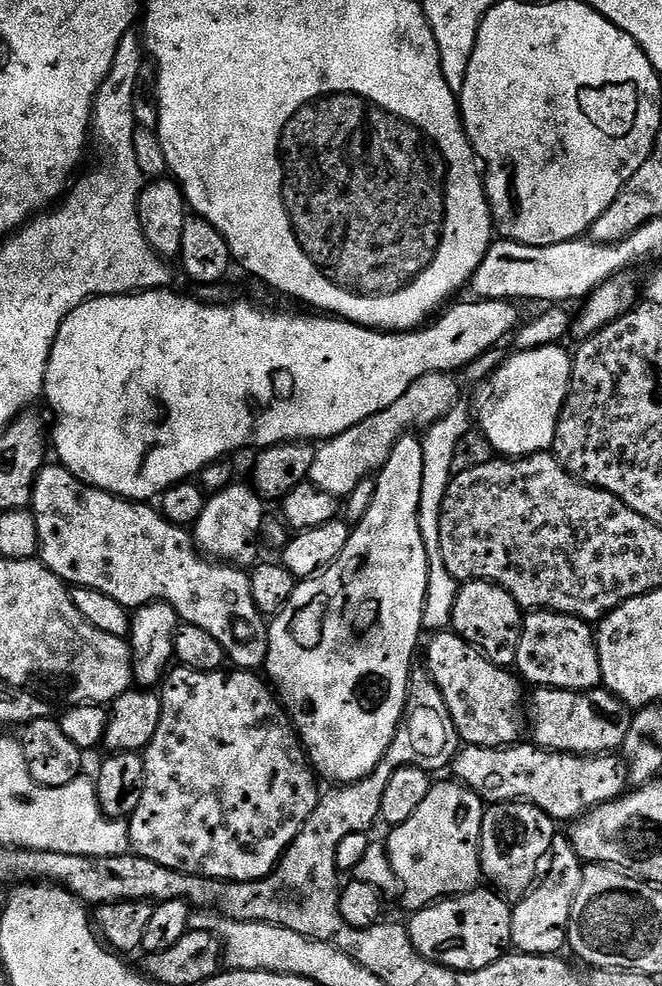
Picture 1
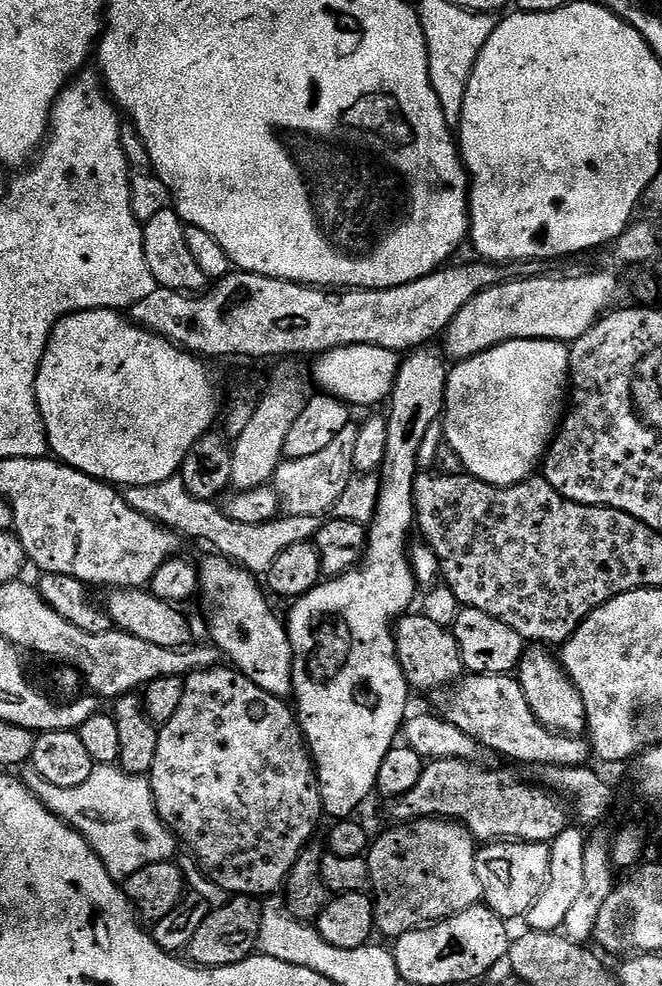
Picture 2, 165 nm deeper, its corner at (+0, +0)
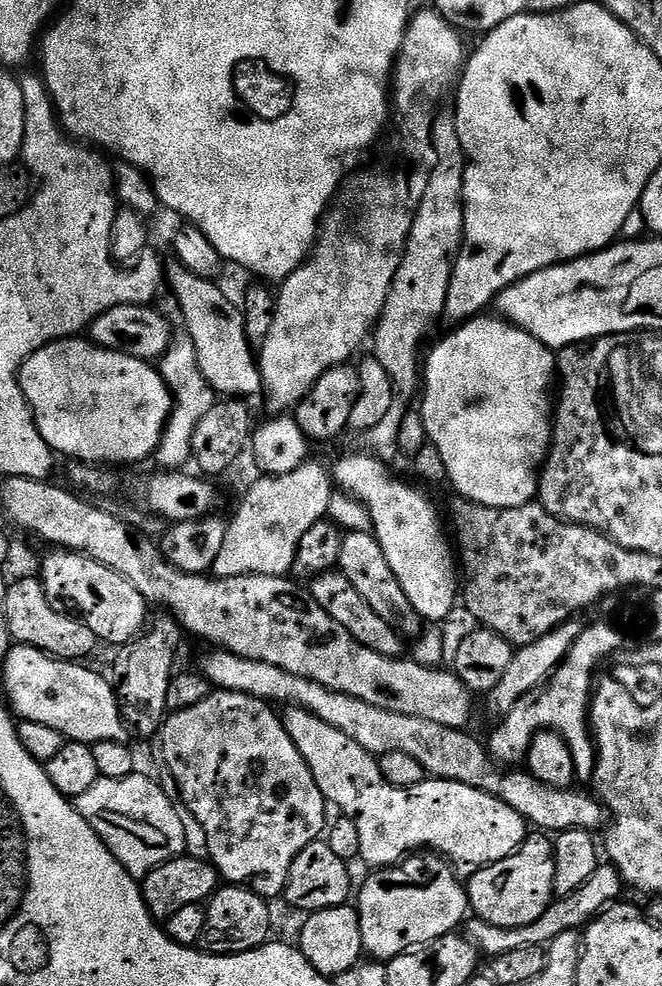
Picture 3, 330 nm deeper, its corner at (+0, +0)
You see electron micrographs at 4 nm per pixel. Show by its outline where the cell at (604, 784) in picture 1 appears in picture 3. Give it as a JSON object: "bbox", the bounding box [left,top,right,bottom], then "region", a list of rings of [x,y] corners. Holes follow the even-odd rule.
{"bbox":[282,706,530,878],"region":[[[292,706],[287,711],[282,716],[284,728],[294,746],[298,746],[298,754],[302,754],[306,766],[310,766],[310,774],[314,774],[314,782],[318,782],[318,790],[322,790],[325,801],[331,807],[333,804],[343,819],[354,822],[354,827],[358,829],[359,859],[365,860],[369,869],[388,868],[391,864],[399,864],[406,856],[427,850],[443,856],[461,877],[467,878],[488,864],[502,862],[514,854],[530,834],[530,825],[522,814],[518,814],[518,810],[480,788],[435,778],[425,778],[418,786],[409,788],[390,786],[390,782],[382,778],[379,759],[362,750],[354,738],[346,738],[342,730],[334,730],[334,726],[322,722],[322,718],[305,708]]]}

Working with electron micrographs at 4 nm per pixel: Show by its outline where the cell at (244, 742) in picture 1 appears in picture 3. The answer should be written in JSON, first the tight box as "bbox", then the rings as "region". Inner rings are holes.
{"bbox":[158,690,330,898],"region":[[[213,690],[205,700],[198,702],[198,706],[190,706],[190,710],[171,713],[165,719],[158,741],[160,740],[161,746],[164,747],[164,764],[168,767],[168,772],[172,775],[177,790],[180,791],[179,803],[183,805],[186,812],[186,807],[188,807],[187,815],[189,817],[192,815],[196,819],[197,826],[204,831],[204,844],[208,847],[206,856],[212,867],[216,869],[219,879],[232,886],[250,888],[265,898],[273,898],[272,896],[280,898],[284,894],[290,866],[294,866],[294,858],[298,858],[298,854],[302,854],[302,850],[306,850],[306,846],[310,846],[315,840],[321,839],[325,835],[330,816],[324,813],[326,801],[322,790],[318,790],[318,782],[314,782],[314,774],[310,774],[310,766],[306,766],[302,754],[298,754],[298,746],[294,746],[290,734],[284,728],[283,719],[278,715],[278,712],[276,716],[276,712],[272,708],[275,707],[269,701],[259,700],[253,696]]]}

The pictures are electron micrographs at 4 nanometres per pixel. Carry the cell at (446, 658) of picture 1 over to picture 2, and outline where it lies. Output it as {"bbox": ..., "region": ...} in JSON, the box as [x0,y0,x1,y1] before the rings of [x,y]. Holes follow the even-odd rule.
{"bbox":[394,614,466,693],"region":[[[405,614],[394,624],[398,662],[408,680],[409,689],[439,693],[455,685],[456,681],[465,675],[466,669],[462,662],[462,654],[458,650],[458,642],[447,627],[432,622],[423,614],[412,615]]]}

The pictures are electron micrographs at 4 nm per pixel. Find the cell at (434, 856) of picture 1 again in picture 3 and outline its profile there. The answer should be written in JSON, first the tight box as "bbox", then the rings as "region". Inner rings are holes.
{"bbox":[358,850,469,962],"region":[[[424,850],[406,856],[399,864],[373,871],[371,875],[361,888],[359,885],[358,911],[364,951],[373,961],[387,962],[403,952],[453,935],[469,915],[465,885],[458,879],[456,869],[434,852]]]}

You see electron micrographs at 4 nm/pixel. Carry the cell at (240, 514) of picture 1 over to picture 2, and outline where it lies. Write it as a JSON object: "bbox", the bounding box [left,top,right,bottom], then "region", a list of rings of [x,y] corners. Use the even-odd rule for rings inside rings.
{"bbox":[230,368,310,492],"region":[[[280,368],[272,376],[272,385],[261,395],[254,418],[250,418],[246,430],[238,434],[232,444],[232,463],[230,478],[232,488],[238,492],[249,492],[255,488],[265,487],[275,477],[276,467],[284,460],[286,437],[290,435],[290,426],[298,422],[298,414],[308,405],[310,391],[309,381],[296,368]]]}

